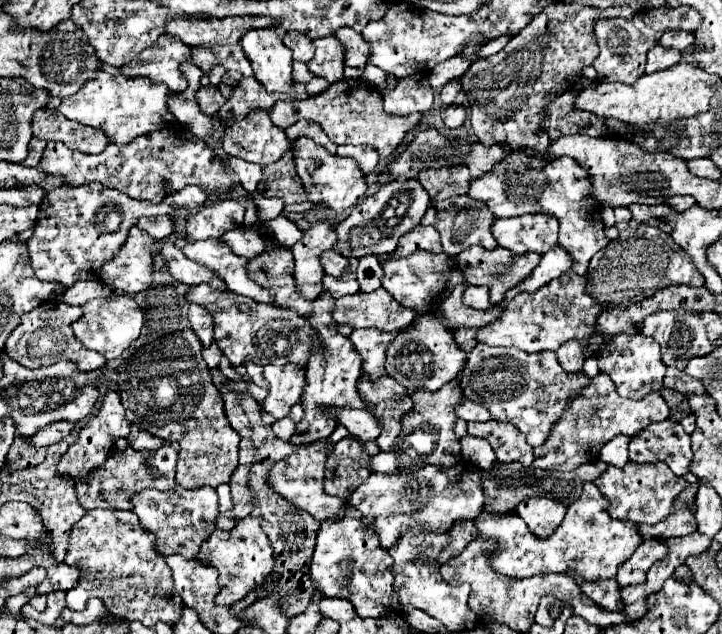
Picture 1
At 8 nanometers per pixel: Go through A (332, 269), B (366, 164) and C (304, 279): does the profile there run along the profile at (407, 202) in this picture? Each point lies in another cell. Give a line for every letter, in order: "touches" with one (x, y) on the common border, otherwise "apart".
A: touches (340, 253)
B: apart
C: touches (335, 237)

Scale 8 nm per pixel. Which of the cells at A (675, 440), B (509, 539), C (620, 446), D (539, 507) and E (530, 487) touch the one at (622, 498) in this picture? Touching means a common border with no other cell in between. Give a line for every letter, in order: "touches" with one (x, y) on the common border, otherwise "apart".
A: touches (658, 461)
B: touches (608, 506)
C: touches (618, 466)
D: apart
E: touches (600, 474)

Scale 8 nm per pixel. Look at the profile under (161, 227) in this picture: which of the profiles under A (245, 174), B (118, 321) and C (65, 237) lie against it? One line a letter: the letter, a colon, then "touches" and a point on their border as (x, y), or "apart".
A: apart
B: apart
C: touches (150, 216)

